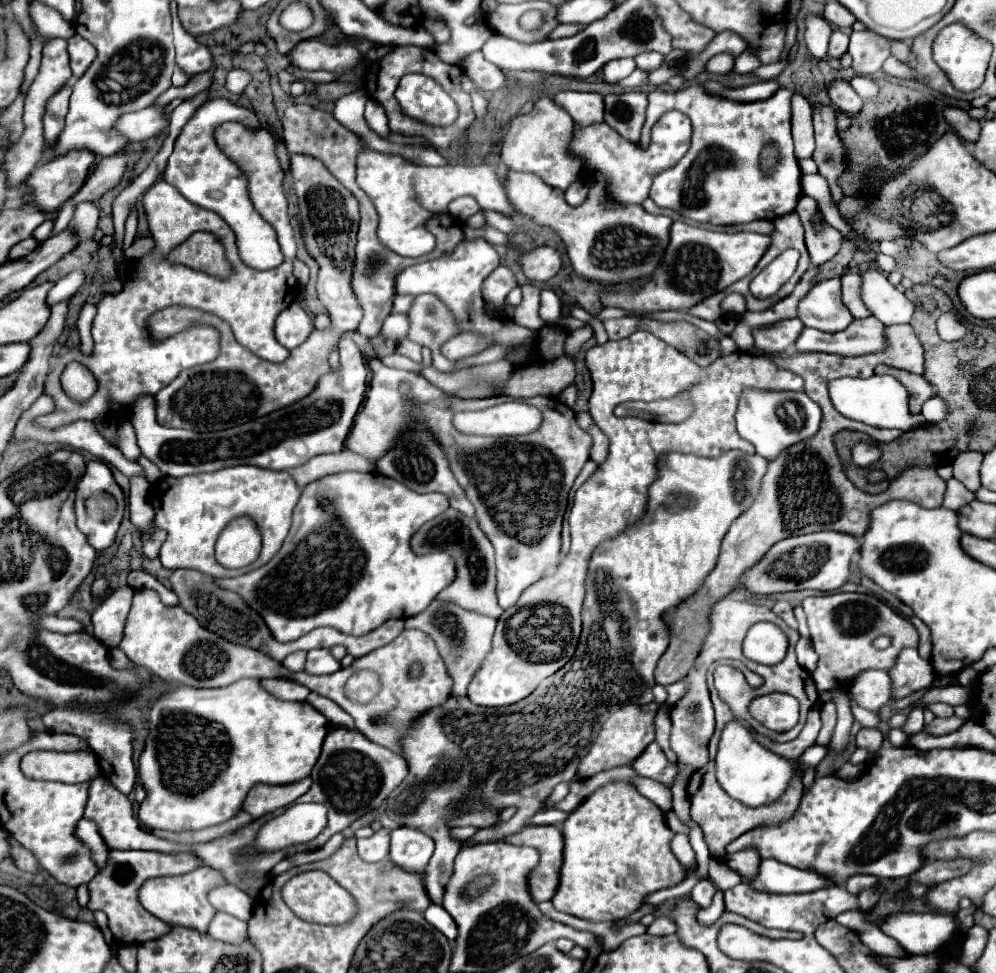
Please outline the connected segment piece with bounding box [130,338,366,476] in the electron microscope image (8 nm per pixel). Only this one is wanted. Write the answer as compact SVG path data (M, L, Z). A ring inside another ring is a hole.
M340 338L338 352L342 368L332 370L332 374L326 374L308 398L228 430L194 432L194 430L178 430L178 428L174 430L160 426L156 422L154 397L140 396L130 406L130 422L136 428L138 446L142 454L148 460L152 460L164 476L214 472L238 464L252 464L258 468L272 468L272 470L290 470L302 466L304 462L308 462L308 458L314 458L318 454L340 452L344 448L344 440L354 424L354 416L364 398L366 364L360 356L358 346L350 338ZM348 384L364 384L364 386L348 386Z

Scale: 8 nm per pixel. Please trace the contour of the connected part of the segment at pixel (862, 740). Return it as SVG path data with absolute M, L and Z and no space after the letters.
M862 728L862 730L856 734L856 746L858 746L858 748L868 748L870 754L874 754L874 752L880 748L880 742L882 742L880 730Z

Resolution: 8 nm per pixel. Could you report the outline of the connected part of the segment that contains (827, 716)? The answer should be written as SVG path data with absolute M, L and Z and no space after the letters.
M833 702L827 704L820 708L820 714L822 714L822 730L820 730L818 740L816 740L816 744L820 744L820 746L826 746L830 742L832 732L834 732L834 726L836 726L836 706Z

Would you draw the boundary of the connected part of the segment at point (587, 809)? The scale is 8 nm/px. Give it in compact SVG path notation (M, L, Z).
M608 784L604 790L596 790L568 816L562 834L564 864L552 904L578 918L592 922L628 918L648 894L686 878L684 866L670 850L674 832L668 828L664 812L630 786Z

